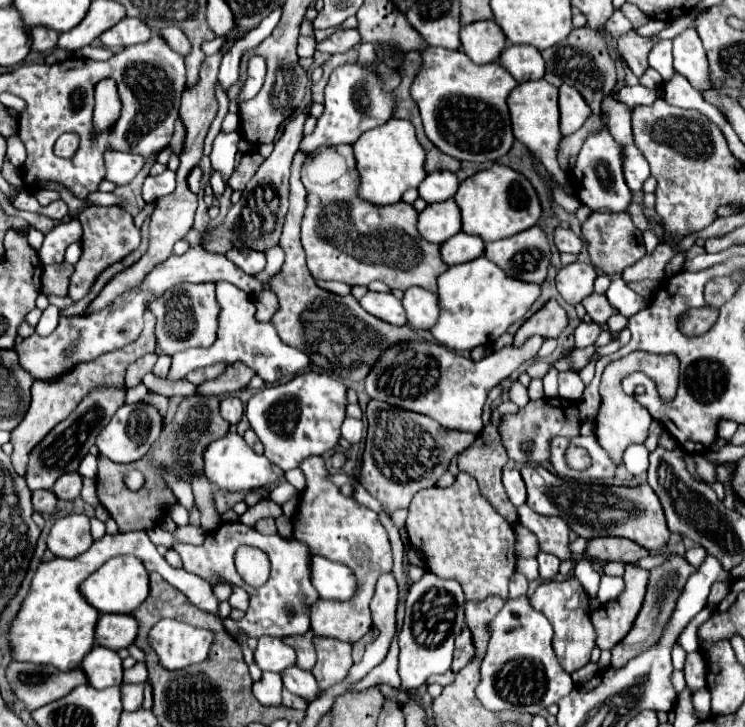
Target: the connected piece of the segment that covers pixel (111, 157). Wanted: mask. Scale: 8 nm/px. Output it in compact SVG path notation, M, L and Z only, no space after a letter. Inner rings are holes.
M108 148L104 154L104 166L106 166L106 180L114 182L116 186L124 186L142 170L144 160L138 154Z

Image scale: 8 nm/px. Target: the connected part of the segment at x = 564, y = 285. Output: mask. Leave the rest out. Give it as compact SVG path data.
M574 262L558 270L556 288L568 304L576 306L578 302L582 302L582 298L592 294L594 278L596 278L596 270L592 264Z

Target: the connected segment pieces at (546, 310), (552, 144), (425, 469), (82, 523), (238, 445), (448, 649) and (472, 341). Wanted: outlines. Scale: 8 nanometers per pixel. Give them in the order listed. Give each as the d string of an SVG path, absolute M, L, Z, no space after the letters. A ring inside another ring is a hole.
M552 298L518 328L518 332L514 334L514 346L522 346L534 334L544 338L558 338L566 324L568 316L564 308Z
M534 80L534 82L524 82L518 84L510 96L508 96L508 110L510 110L510 122L512 122L512 132L518 142L522 142L528 150L532 150L538 160L546 166L546 170L558 180L566 182L566 174L560 170L556 162L556 150L558 142L562 138L560 128L558 128L558 88L548 84L546 80Z
M380 400L368 402L366 418L368 418L368 436L366 436L362 462L360 462L358 480L376 500L382 502L388 516L392 516L398 508L408 508L410 500L414 498L416 492L420 492L424 488L432 488L436 484L436 480L448 470L450 460L464 450L464 440L470 440L470 434L466 434L466 432L448 432L442 426L438 426L438 422L434 422L432 418L390 406Z
M70 514L60 518L48 534L48 550L54 556L76 558L92 546L94 538L90 534L90 518L84 514Z
M228 432L226 436L210 442L204 450L204 476L216 484L218 488L236 492L236 490L250 490L256 486L274 486L280 480L284 480L284 472L270 464L266 456L258 456L250 450L250 446L244 442L244 438L236 432Z
M426 572L418 582L410 586L406 598L406 616L402 630L398 634L398 646L400 646L398 674L402 680L400 686L396 688L398 692L418 688L428 680L428 676L442 674L450 668L454 638L464 628L464 602L466 600L458 582L442 580L430 572Z
M484 256L450 266L438 278L438 306L440 318L430 328L434 340L450 350L472 350L476 346L490 346L502 336L516 320L520 320L540 296L538 284L518 282L508 278L498 266L488 262Z

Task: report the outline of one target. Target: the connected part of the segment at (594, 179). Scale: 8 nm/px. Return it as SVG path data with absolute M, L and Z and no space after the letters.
M606 126L600 134L594 134L594 136L586 138L586 142L584 142L580 154L578 154L576 168L570 172L570 182L572 182L572 188L574 188L576 196L580 198L580 202L590 206L592 210L608 208L610 212L624 212L630 206L632 192L626 186L624 176L622 176L620 146L608 134Z

